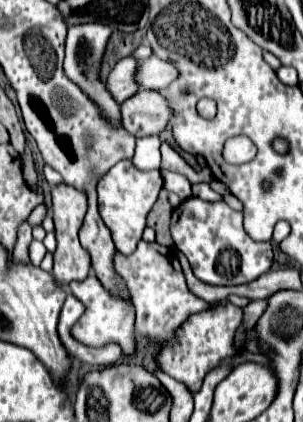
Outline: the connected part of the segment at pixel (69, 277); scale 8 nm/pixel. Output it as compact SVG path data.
M58 183L52 187L52 211L54 211L56 239L58 239L58 247L54 251L52 273L60 285L68 285L70 281L82 281L90 273L90 255L84 251L84 247L78 241L78 231L82 227L86 209L88 209L86 191L78 191L76 187L70 187L66 183Z

